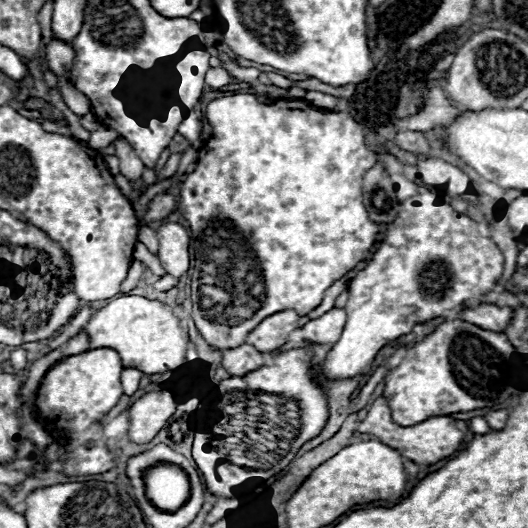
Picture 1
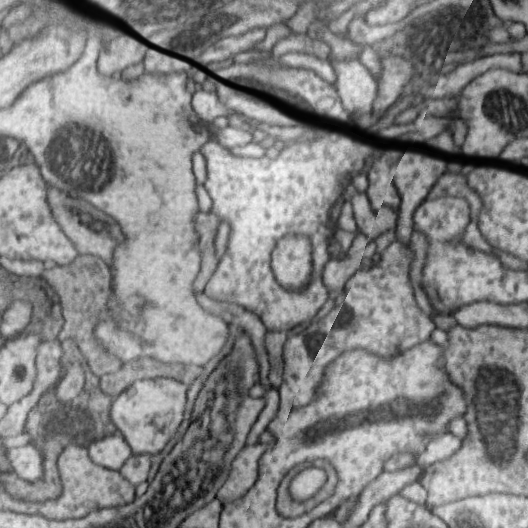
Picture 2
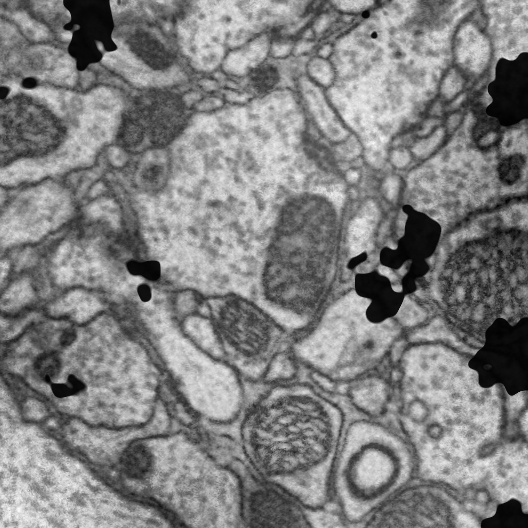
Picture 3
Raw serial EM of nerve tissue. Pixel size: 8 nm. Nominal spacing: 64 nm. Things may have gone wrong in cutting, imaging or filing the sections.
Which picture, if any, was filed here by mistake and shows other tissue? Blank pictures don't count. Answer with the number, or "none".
2

